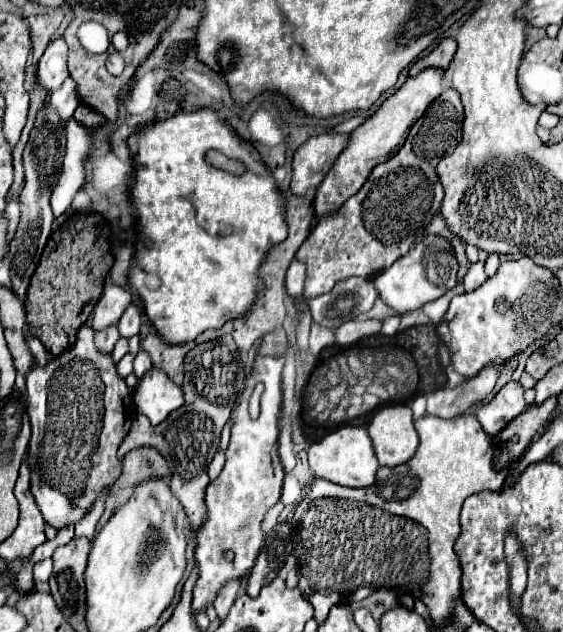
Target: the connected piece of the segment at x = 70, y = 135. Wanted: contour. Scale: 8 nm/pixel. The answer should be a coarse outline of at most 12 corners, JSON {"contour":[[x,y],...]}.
{"contour":[[75,120],[65,126],[65,158],[51,192],[61,216],[85,184],[91,132]]}

